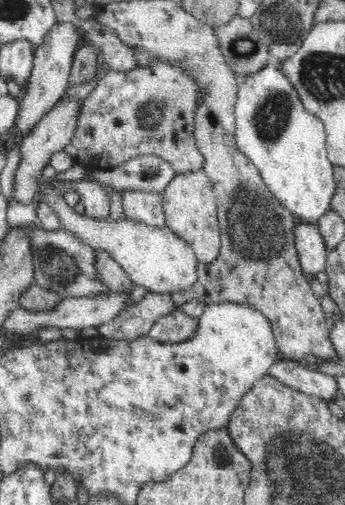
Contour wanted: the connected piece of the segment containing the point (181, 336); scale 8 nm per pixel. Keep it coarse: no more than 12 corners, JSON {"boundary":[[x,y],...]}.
{"boundary":[[175,310],[156,320],[147,334],[179,344],[197,334],[197,320]]}

